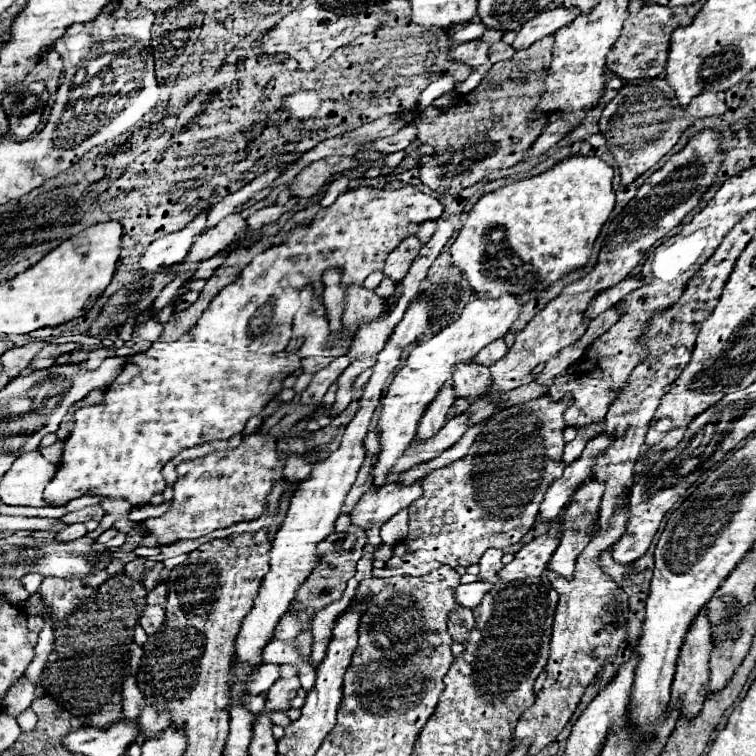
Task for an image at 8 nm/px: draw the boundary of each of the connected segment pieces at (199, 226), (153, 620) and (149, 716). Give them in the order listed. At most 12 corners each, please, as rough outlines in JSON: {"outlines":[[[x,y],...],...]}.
{"outlines":[[[208,210],[184,230],[154,240],[140,258],[140,274],[184,260],[204,232]],[[146,606],[140,626],[148,636],[164,624],[162,606]],[[144,706],[138,716],[142,734],[148,738],[172,722],[168,712]]]}

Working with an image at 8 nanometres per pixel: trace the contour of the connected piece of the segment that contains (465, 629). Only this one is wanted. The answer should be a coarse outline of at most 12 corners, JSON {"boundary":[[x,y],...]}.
{"boundary":[[458,606],[448,616],[448,632],[464,642],[474,628],[472,610]]}

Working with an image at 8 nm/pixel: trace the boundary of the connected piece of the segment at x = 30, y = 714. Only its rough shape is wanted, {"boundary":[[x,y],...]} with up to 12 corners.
{"boundary":[[32,708],[24,710],[16,720],[22,732],[36,726]]}

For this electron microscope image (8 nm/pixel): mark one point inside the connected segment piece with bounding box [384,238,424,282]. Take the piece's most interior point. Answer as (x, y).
(398, 263)

